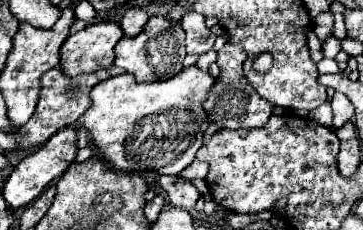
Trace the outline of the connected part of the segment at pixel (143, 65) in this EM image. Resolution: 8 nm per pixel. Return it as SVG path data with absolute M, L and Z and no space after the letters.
M151 16L149 22L145 24L145 30L141 30L139 36L135 38L123 36L115 46L115 66L121 66L125 72L133 74L137 82L159 82L159 80L173 78L183 70L183 62L181 62L183 58L185 58L185 30L181 28L179 22L171 22L163 16Z

